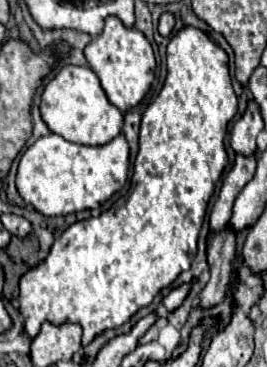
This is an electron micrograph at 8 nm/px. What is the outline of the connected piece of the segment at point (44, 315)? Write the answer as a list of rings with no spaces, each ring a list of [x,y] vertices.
[[[191,26],[183,28],[167,46],[167,80],[141,120],[139,154],[127,202],[109,208],[97,218],[71,224],[55,240],[49,256],[19,280],[19,314],[29,338],[39,334],[43,322],[55,326],[73,322],[83,328],[83,346],[87,346],[97,334],[129,322],[139,308],[149,306],[163,288],[173,284],[181,272],[189,270],[197,256],[197,238],[209,198],[229,162],[223,140],[227,124],[235,114],[237,96],[231,86],[227,54],[205,32]]]

